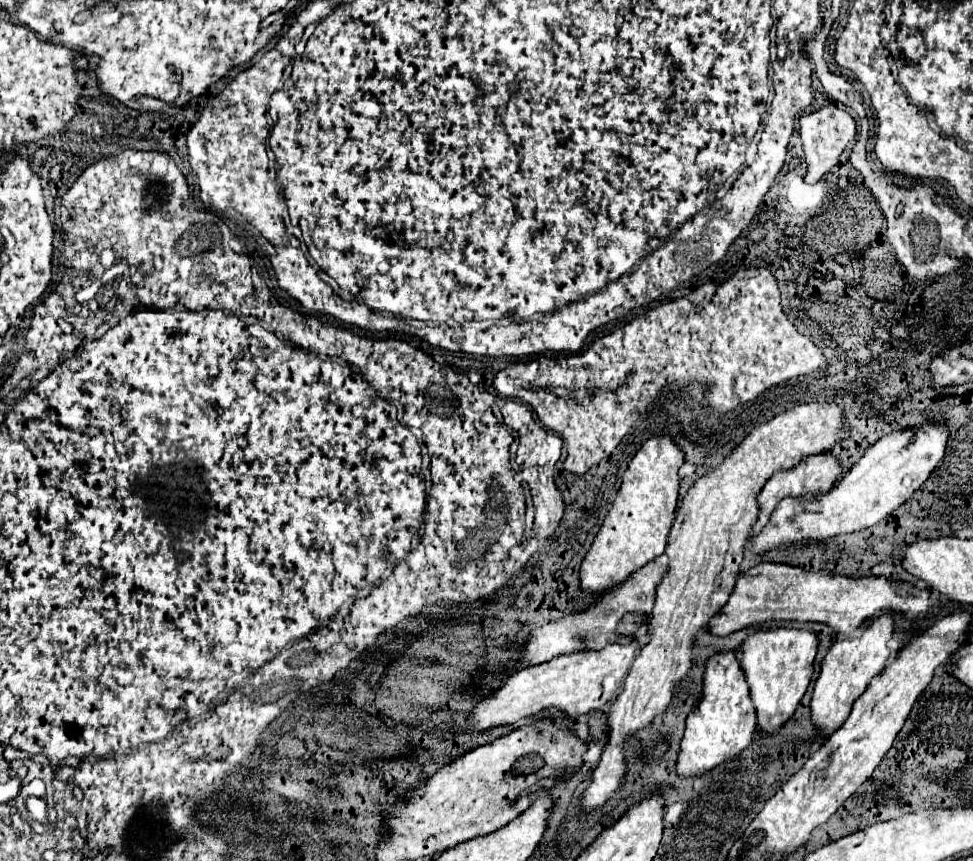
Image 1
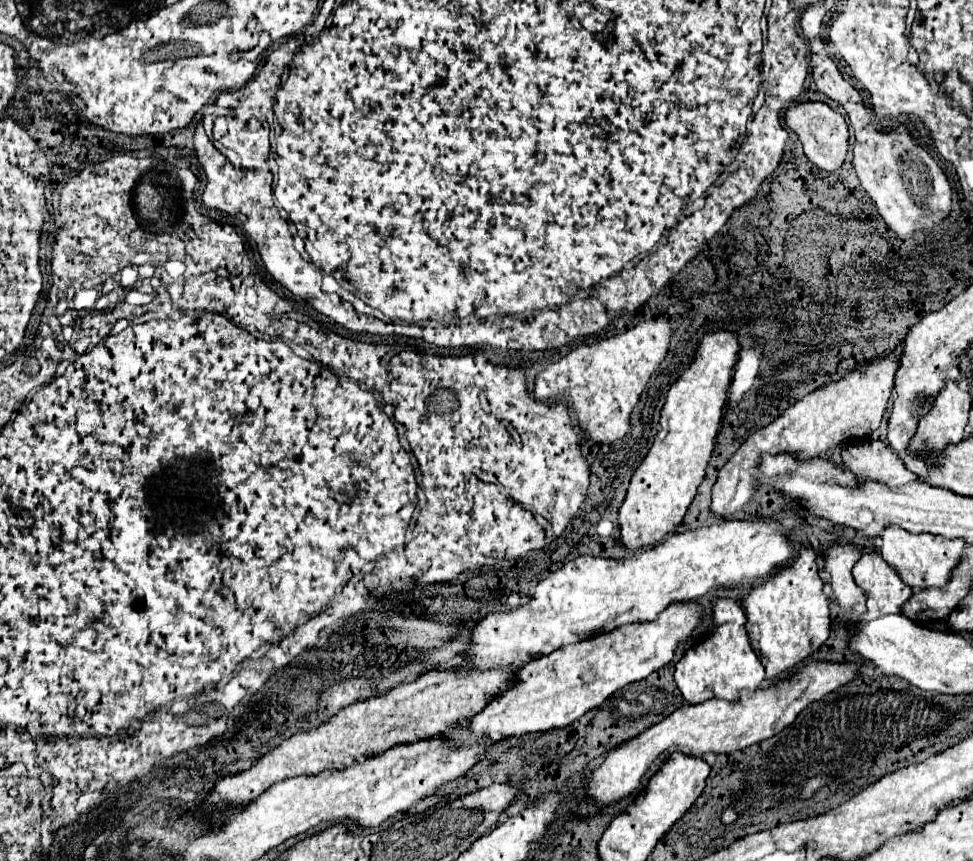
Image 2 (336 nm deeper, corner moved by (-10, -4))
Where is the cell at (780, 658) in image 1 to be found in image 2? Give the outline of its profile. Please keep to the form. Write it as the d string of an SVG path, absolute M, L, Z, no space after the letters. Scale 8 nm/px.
M801 549L791 565L771 575L743 599L743 609L747 623L757 627L757 635L761 635L759 659L765 667L767 679L773 679L807 659L819 649L819 645L823 645L831 629L829 601L823 593L823 581L817 571L817 553L813 549Z

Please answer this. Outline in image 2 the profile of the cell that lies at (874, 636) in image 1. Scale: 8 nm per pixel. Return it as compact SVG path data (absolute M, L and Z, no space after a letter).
M879 551L863 553L853 567L853 579L867 591L865 619L877 619L889 613L901 613L901 605L913 595L897 571L881 557Z

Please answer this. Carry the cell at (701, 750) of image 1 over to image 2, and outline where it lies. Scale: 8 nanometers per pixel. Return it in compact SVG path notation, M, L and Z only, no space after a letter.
M711 597L711 607L715 621L713 631L701 643L689 647L675 665L675 683L685 701L693 705L709 701L713 697L733 701L733 697L737 697L741 689L755 691L765 679L765 669L747 637L747 617L741 603L727 597Z

